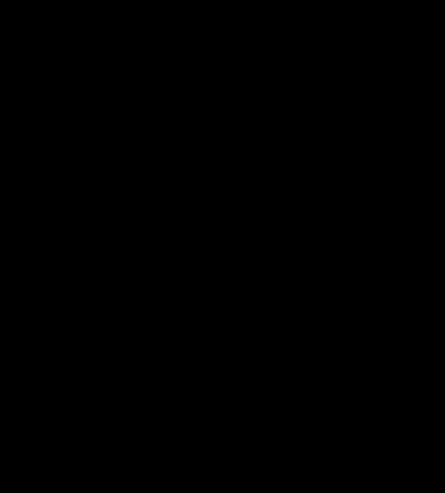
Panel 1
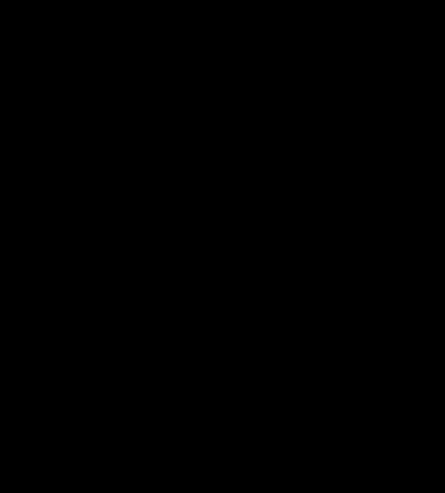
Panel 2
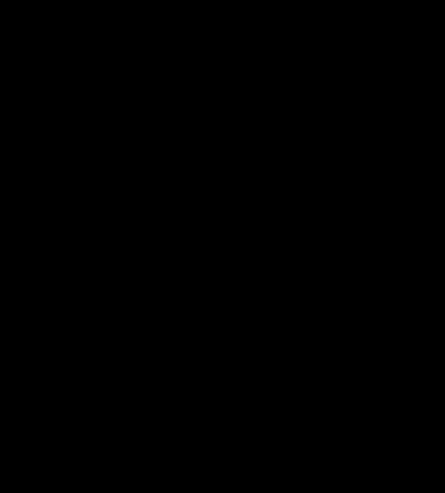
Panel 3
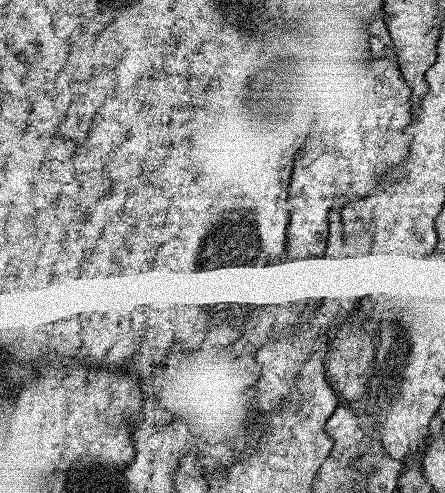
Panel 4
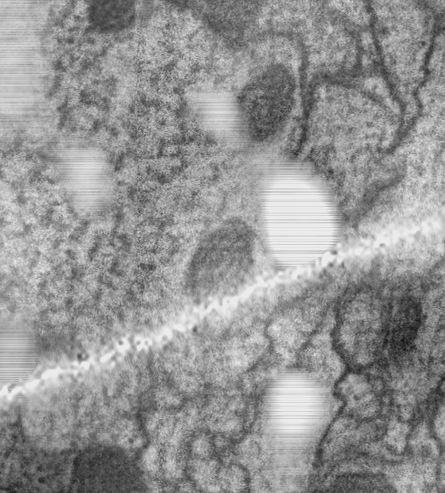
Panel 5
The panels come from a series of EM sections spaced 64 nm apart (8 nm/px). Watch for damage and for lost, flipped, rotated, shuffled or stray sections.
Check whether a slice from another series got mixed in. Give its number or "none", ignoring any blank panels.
none

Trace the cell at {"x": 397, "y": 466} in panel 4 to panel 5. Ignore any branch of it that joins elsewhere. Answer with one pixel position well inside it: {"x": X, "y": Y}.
{"x": 396, "y": 435}

